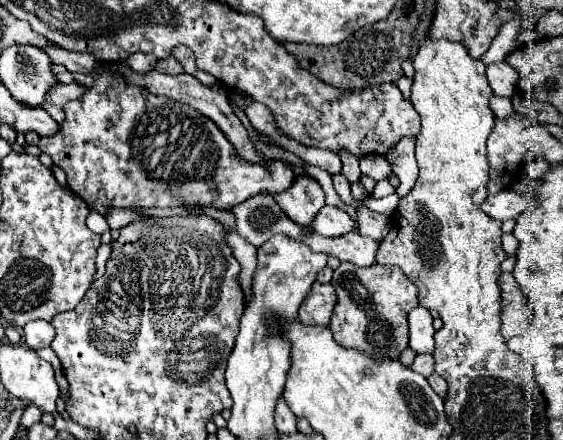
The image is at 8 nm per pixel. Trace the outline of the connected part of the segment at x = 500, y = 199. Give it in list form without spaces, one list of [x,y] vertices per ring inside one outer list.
[[[511,190],[499,192],[495,196],[487,196],[481,210],[495,220],[509,220],[509,218],[519,218],[519,214],[523,214],[525,210],[529,210],[531,206],[535,206],[535,200],[529,200],[525,194],[517,194]]]

